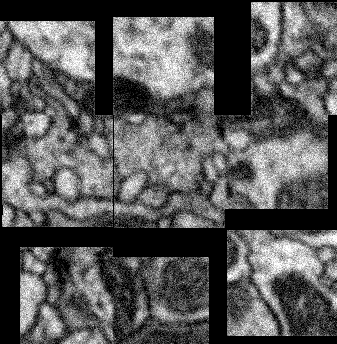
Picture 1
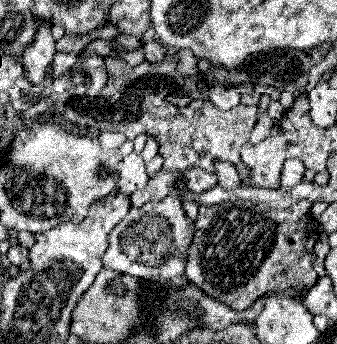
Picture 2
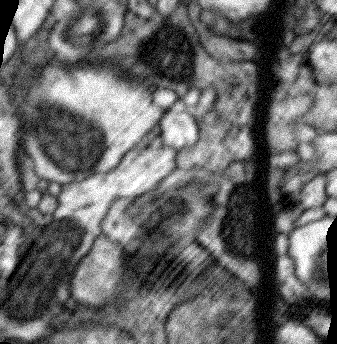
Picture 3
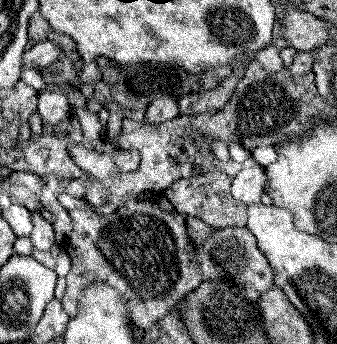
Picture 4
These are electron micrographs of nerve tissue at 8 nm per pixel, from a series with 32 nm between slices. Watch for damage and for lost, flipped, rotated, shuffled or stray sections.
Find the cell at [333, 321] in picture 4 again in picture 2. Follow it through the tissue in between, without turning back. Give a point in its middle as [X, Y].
[37, 305]

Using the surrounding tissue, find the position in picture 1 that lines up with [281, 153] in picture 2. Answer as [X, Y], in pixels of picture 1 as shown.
[76, 164]

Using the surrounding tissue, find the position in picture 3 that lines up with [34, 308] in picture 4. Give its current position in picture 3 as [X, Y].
[306, 266]

